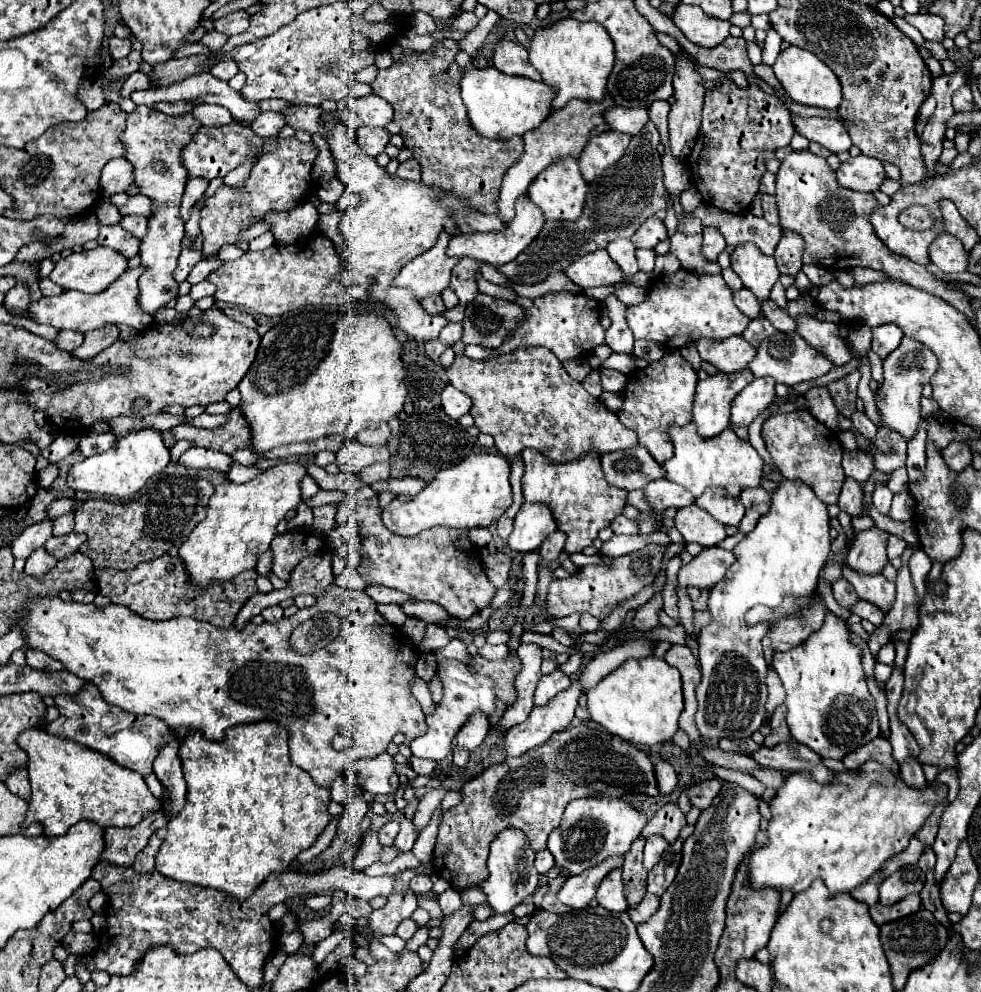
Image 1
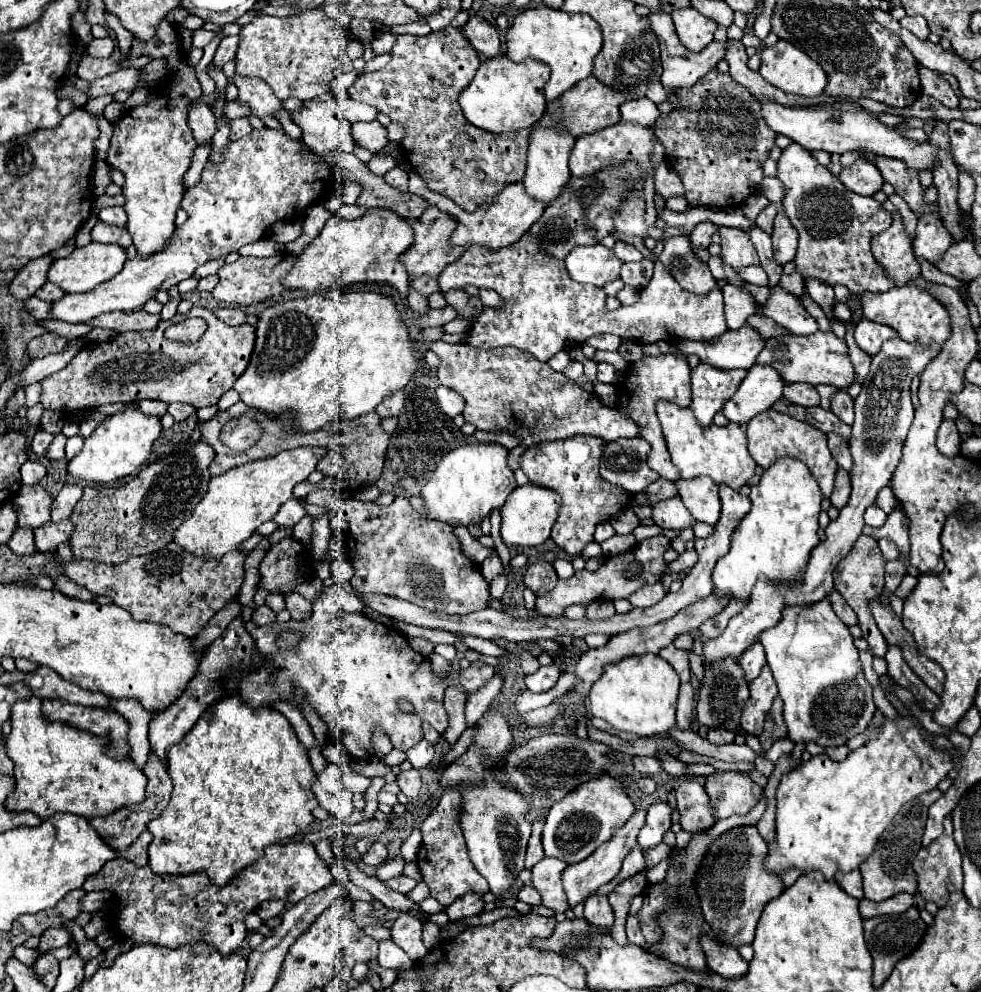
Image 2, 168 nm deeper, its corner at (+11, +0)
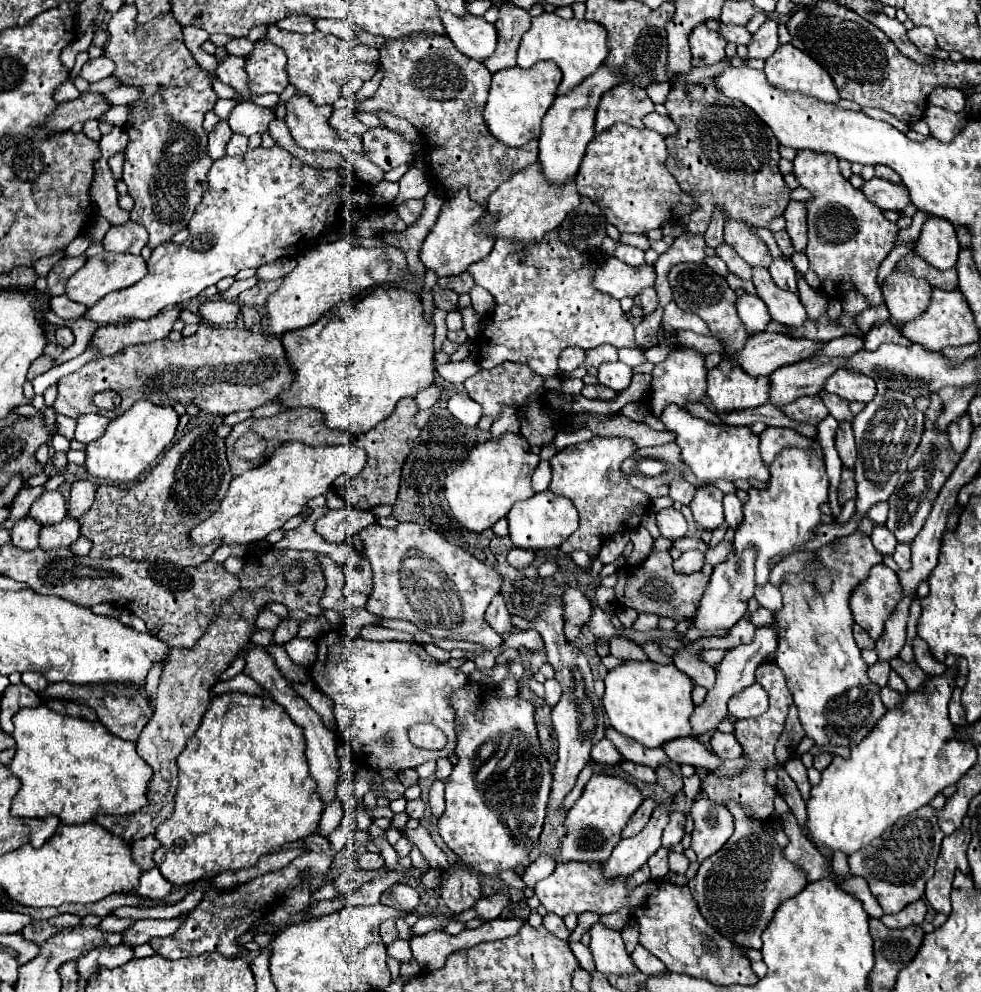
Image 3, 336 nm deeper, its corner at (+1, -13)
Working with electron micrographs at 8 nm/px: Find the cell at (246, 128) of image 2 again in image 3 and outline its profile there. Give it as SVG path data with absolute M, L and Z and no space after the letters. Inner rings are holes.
M232 134L228 146L226 146L226 154L228 156L238 156L238 154L244 154L248 150L248 138L246 136L238 136L238 134Z

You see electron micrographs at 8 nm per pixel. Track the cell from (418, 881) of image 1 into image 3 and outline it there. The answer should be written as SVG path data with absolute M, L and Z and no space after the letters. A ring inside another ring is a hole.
M396 884L394 888L390 888L382 894L380 902L386 906L392 906L396 910L414 910L420 902L420 894L408 884Z

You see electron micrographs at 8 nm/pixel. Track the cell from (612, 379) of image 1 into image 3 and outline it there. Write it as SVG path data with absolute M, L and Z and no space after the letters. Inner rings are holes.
M622 362L602 364L598 368L598 382L608 388L616 388L616 392L622 392L624 388L628 388L630 380L632 380L632 368Z

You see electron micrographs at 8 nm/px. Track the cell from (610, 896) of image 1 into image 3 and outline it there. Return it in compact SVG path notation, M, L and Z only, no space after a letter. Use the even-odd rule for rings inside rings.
M594 924L590 930L590 952L594 956L596 970L602 974L630 976L636 972L636 966L624 948L622 936L616 930Z

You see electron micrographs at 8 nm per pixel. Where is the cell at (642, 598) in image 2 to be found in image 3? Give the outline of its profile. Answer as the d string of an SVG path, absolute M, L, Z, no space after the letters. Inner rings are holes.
M638 614L638 618L632 624L632 628L634 630L640 630L640 632L648 632L648 630L654 630L658 626L658 620L660 618L654 616L654 614Z

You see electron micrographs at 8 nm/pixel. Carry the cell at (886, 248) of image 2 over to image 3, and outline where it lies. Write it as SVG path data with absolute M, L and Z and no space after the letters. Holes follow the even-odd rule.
M894 270L884 280L882 294L890 316L902 326L926 312L932 298L932 286L926 284L926 280L914 280L914 276Z

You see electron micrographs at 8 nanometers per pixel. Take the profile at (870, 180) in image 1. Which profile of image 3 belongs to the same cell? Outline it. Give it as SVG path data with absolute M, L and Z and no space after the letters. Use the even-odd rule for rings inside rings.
M872 178L872 180L864 182L862 192L880 210L896 210L896 212L902 212L906 206L912 204L906 186L892 184L892 182L882 180L882 178Z

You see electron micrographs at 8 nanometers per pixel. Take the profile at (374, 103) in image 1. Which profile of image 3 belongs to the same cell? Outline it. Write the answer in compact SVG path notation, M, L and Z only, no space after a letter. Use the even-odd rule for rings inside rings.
M352 106L342 108L342 110L334 110L334 114L330 116L330 126L338 132L352 132L352 134L364 134L366 126L358 120L356 110L352 110Z

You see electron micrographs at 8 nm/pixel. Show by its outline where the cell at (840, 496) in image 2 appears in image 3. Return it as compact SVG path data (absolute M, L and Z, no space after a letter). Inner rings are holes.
M842 466L842 480L838 486L838 502L844 504L846 500L856 498L856 482L854 482L854 470Z

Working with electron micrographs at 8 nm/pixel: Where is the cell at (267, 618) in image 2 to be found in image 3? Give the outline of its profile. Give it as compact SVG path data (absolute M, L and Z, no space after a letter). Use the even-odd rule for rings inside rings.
M282 620L280 626L274 630L274 642L276 644L286 644L298 634L298 622L296 620Z

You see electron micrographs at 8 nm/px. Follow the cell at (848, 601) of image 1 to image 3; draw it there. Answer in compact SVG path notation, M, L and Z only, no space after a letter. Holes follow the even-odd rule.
M854 624L854 640L856 640L856 644L858 644L860 648L868 648L868 650L874 648L874 640L872 640L858 624Z

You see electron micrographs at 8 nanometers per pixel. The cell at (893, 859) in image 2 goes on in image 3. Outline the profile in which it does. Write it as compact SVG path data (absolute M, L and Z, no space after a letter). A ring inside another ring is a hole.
M922 806L914 814L900 818L882 836L874 838L868 846L850 854L848 864L852 874L862 876L868 882L868 888L882 906L882 910L886 914L894 914L924 896L924 886L934 874L942 838L944 834L934 816L934 808Z

